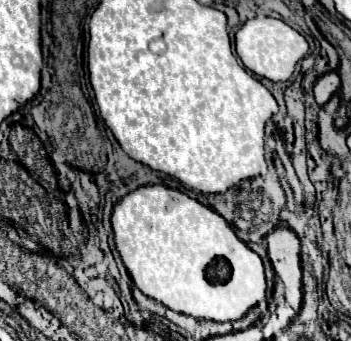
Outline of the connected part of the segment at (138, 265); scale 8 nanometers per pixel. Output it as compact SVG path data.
M148 184L128 192L112 210L112 228L116 248L134 284L150 298L162 302L174 312L202 318L202 320L238 320L250 308L264 302L266 308L266 280L260 256L242 242L228 222L212 208L200 204L188 194L162 186Z

